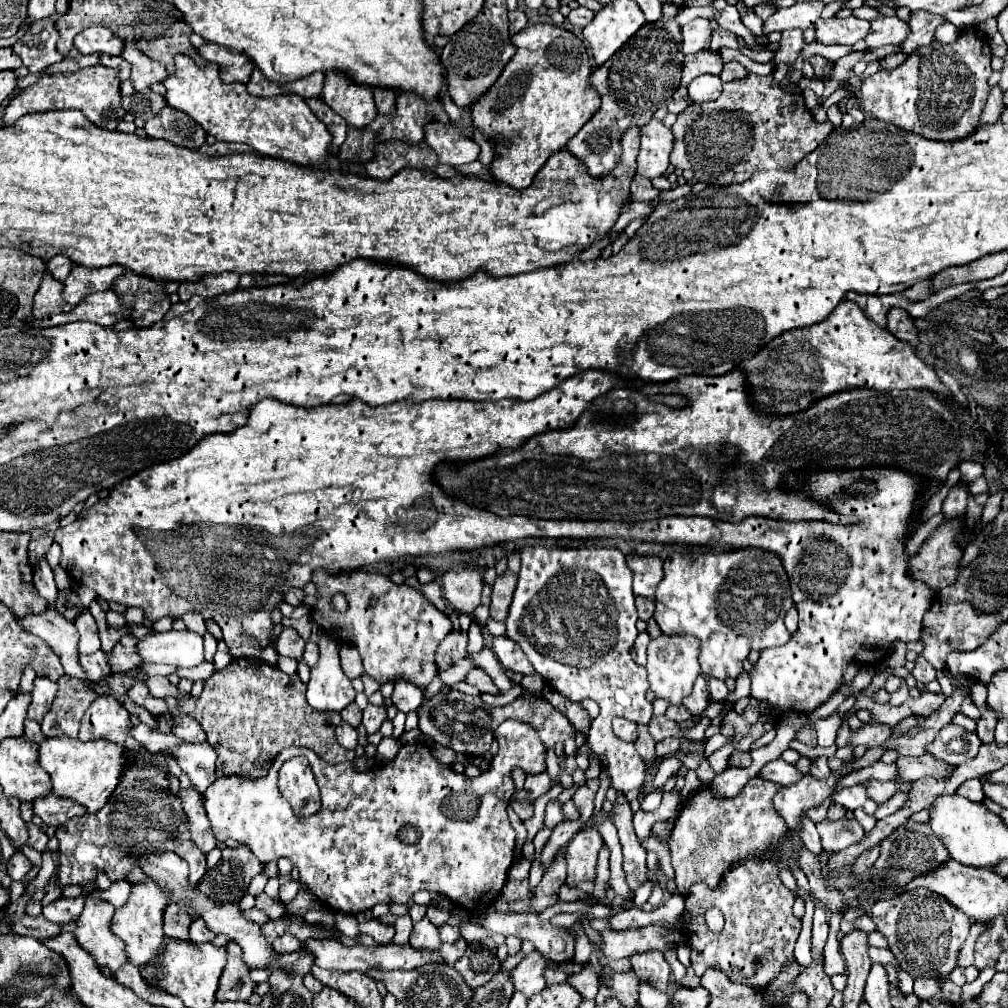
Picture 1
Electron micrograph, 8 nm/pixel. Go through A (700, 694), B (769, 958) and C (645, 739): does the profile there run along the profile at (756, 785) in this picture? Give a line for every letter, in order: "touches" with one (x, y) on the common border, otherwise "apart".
A: apart
B: touches (723, 874)
C: apart

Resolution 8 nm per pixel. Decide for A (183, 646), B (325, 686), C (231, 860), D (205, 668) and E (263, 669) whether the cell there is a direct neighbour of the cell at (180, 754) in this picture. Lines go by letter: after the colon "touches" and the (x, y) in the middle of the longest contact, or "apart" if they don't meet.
A: apart
B: apart
C: apart
D: apart
E: touches (216, 758)

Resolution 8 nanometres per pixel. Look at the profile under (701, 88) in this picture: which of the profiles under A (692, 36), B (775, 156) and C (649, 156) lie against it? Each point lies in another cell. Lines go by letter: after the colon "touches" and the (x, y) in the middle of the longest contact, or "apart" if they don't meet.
A: apart
B: touches (712, 99)
C: apart

